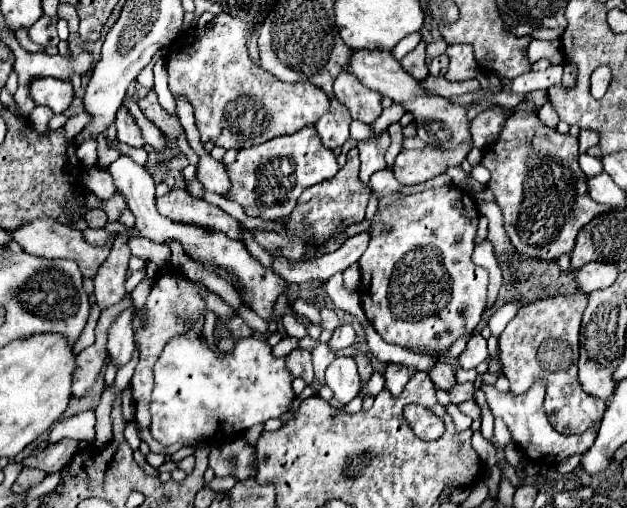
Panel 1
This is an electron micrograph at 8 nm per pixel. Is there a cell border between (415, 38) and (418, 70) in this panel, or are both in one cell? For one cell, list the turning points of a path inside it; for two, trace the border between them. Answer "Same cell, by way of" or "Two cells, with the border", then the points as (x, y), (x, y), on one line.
Two cells, with the border (400, 62), (407, 54), (409, 54), (409, 52), (411, 52), (411, 50), (414, 50), (417, 47), (417, 44), (419, 44), (419, 42), (422, 41)

